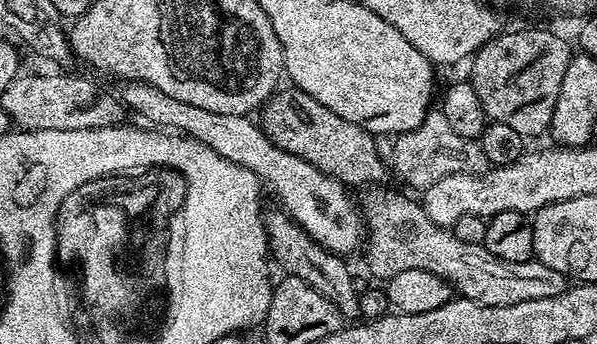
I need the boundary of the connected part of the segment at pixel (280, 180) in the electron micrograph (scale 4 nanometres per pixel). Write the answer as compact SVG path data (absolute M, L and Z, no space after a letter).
M138 79L128 80L124 87L124 106L130 112L137 111L141 118L138 120L157 129L172 129L188 135L199 141L202 147L219 153L219 157L254 171L264 186L273 190L274 197L281 202L278 203L280 210L286 211L319 245L342 257L349 257L357 246L357 250L362 246L367 235L365 217L358 200L349 196L350 188L335 177L315 169L315 165L303 161L303 157L295 157L295 153L276 147L254 120L252 123L249 115L211 113L211 109L183 105L183 101L175 101L175 97L167 97L167 93Z

